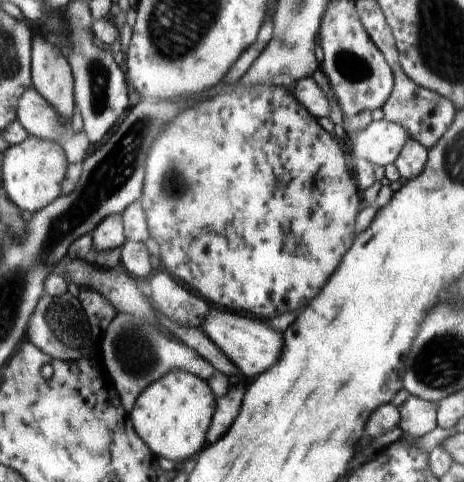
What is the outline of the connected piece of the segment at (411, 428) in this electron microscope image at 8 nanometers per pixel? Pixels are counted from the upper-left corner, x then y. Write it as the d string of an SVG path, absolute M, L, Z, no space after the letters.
M409 396L399 406L399 430L403 434L421 438L429 434L437 426L437 404L421 400L417 396Z

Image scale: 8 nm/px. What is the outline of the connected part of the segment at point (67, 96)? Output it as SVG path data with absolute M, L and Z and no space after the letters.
M37 36L33 42L33 88L57 108L63 120L71 118L75 108L75 94L71 94L75 90L75 78L71 74L71 66L57 44Z

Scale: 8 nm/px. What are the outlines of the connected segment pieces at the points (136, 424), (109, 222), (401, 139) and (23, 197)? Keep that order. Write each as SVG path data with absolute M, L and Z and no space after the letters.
M173 370L161 380L155 380L149 384L133 404L133 410L129 412L133 420L133 428L137 436L147 444L147 448L163 456L167 460L185 462L187 458L195 456L205 446L205 432L213 414L217 398L213 398L209 386L205 380L187 374L183 370Z
M121 214L105 218L101 224L97 224L97 228L91 232L91 236L93 236L93 250L85 256L85 262L87 262L87 264L93 262L93 256L95 256L97 252L117 248L117 246L121 246L121 244L125 242Z
M381 118L349 136L349 140L355 158L363 158L373 166L385 168L397 160L403 144L409 140L409 134L403 126Z
M29 138L27 142L19 146L9 146L3 162L3 186L5 194L17 204L21 212L29 210L33 214L49 208L59 196L61 196L61 184L65 180L65 172L69 166L69 160L65 156L65 150L51 140L43 138Z

